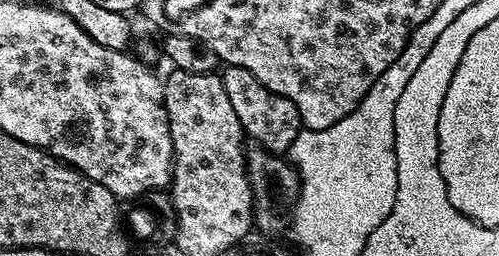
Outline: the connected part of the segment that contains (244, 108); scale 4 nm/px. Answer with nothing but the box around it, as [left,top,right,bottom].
[220,66,303,153]

